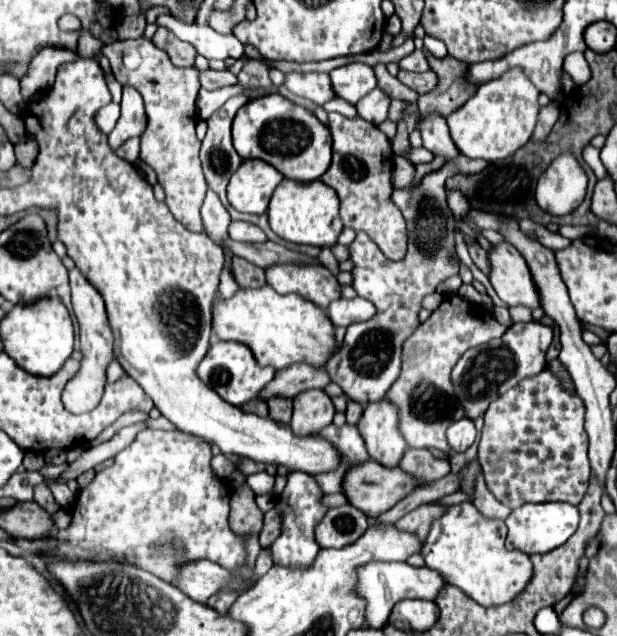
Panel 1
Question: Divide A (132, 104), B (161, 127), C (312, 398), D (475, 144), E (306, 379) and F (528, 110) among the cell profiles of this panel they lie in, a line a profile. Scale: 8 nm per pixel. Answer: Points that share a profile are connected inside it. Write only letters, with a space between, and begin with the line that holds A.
A
B
C
D F
E

